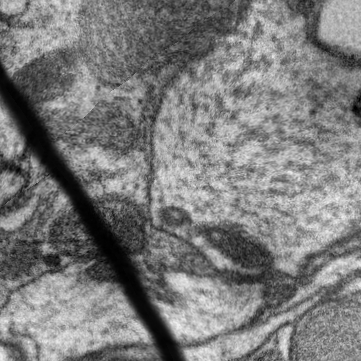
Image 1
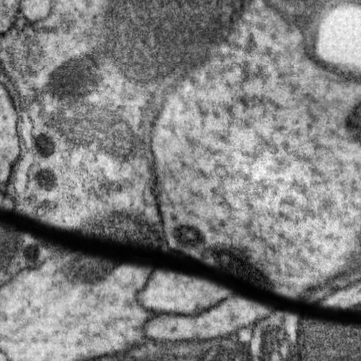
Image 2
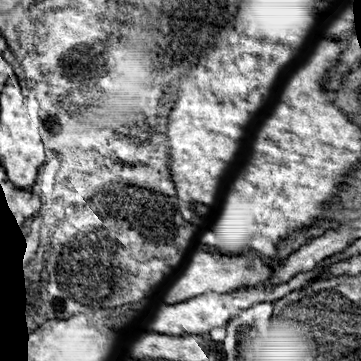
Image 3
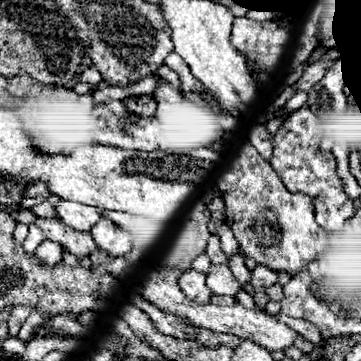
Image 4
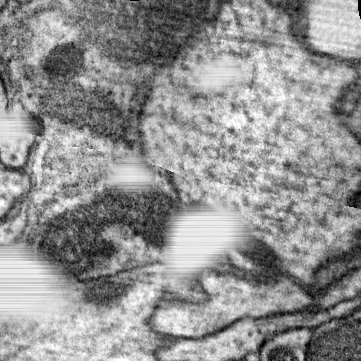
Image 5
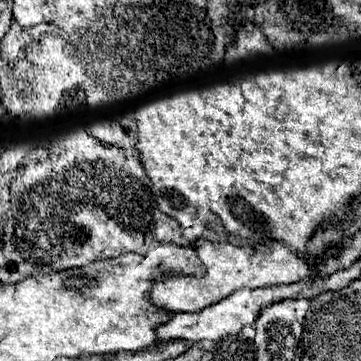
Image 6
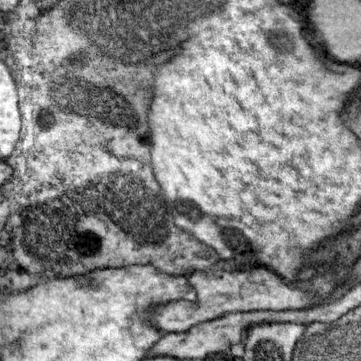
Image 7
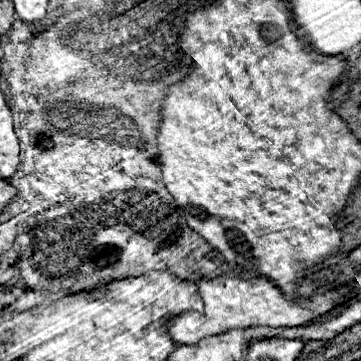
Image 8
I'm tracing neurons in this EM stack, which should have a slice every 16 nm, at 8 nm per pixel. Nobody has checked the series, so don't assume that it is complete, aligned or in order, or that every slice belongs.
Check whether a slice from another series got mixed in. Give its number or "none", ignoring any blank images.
4

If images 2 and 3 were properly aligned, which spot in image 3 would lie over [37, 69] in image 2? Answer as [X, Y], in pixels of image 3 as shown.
[45, 48]

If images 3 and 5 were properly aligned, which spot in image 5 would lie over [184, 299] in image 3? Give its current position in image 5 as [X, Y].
[223, 327]

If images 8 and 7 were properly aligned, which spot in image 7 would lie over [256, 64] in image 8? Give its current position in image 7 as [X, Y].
[263, 71]

